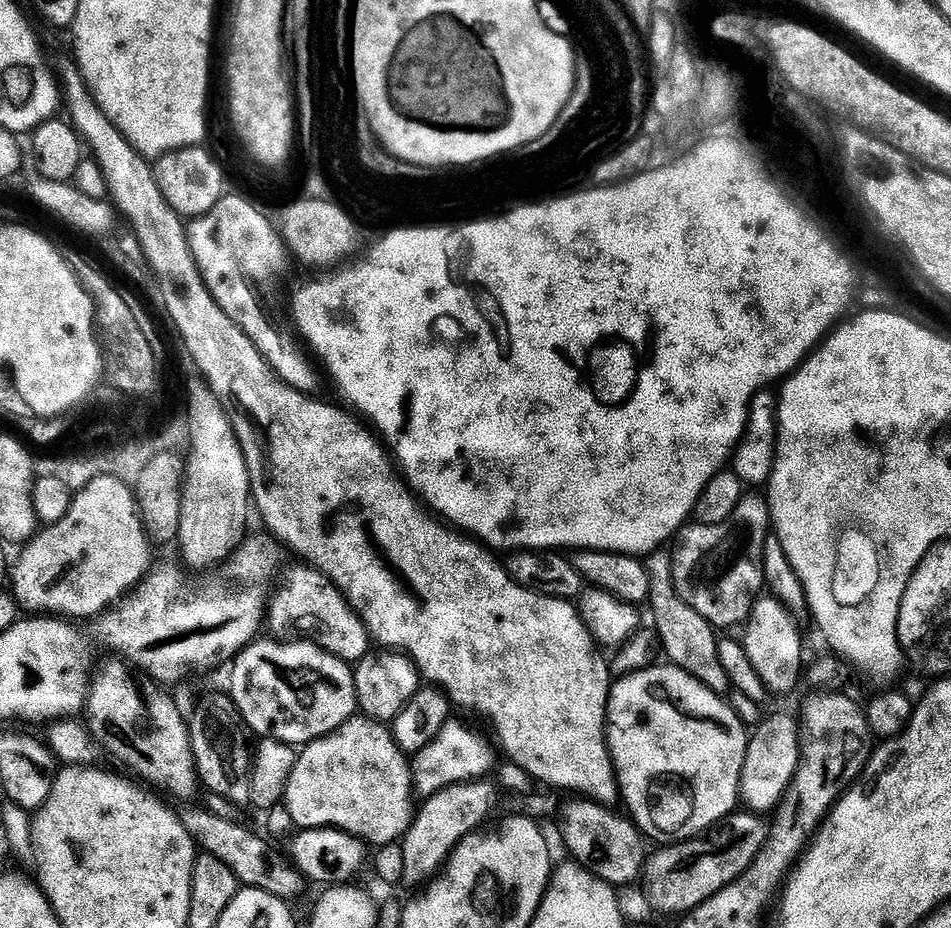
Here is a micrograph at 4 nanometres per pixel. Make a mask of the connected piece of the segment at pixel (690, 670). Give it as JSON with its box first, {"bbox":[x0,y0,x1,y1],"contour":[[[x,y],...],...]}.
{"bbox":[646,550,733,697],"contour":[[[664,550],[648,553],[646,557],[646,567],[648,569],[648,581],[650,582],[647,603],[649,605],[652,604],[652,620],[656,623],[654,632],[658,637],[658,644],[662,652],[662,647],[664,647],[665,654],[672,659],[669,661],[671,661],[675,667],[681,668],[683,672],[693,676],[700,684],[705,684],[715,696],[727,697],[729,693],[733,691],[733,687],[730,678],[726,678],[726,670],[722,670],[717,629],[713,628],[712,623],[706,618],[702,618],[702,614],[698,614],[698,610],[686,606],[686,602],[682,602],[682,598],[678,598],[676,587],[672,582],[674,564],[672,565],[671,558],[664,553]]]}

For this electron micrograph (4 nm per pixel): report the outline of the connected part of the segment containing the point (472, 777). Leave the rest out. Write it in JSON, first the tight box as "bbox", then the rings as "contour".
{"bbox":[410,718,492,798],"contour":[[[456,718],[449,719],[442,730],[421,752],[415,753],[410,764],[412,783],[421,797],[427,798],[451,784],[476,782],[492,768],[492,748],[476,732],[463,728]]]}

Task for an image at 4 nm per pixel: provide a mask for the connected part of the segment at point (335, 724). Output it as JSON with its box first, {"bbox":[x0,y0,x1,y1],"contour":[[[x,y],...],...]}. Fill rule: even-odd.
{"bbox":[230,638,358,746],"contour":[[[272,638],[276,640],[257,639],[248,645],[239,656],[231,661],[232,667],[232,689],[230,695],[232,701],[238,706],[238,710],[242,714],[245,724],[253,733],[257,732],[257,737],[267,738],[269,740],[280,740],[284,744],[293,746],[303,746],[309,744],[311,740],[318,740],[322,736],[329,736],[334,730],[338,730],[349,718],[357,715],[358,705],[356,698],[356,677],[353,669],[350,667],[349,661],[339,660],[334,654],[330,654],[326,649],[320,647],[319,644],[308,638],[296,638],[293,644],[283,644],[280,638]]]}

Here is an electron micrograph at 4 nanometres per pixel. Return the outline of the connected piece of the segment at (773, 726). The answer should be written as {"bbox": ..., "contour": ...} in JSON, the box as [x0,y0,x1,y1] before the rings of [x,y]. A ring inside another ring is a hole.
{"bbox":[739,715,800,814],"contour":[[[770,715],[751,733],[740,775],[739,799],[753,814],[768,814],[780,803],[800,763],[798,724],[788,716]]]}

